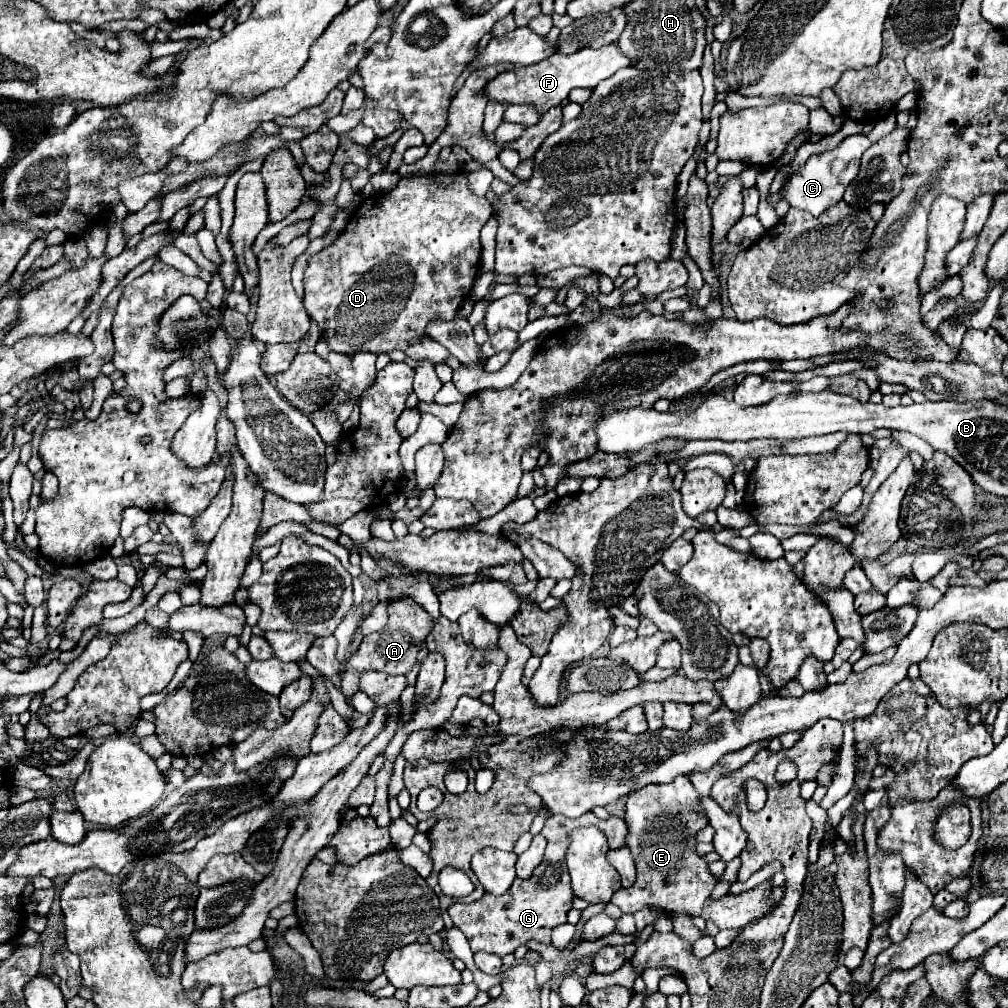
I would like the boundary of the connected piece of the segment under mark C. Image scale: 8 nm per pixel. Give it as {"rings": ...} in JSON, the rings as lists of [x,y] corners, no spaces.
{"rings":[[[855,134],[855,136],[845,138],[833,150],[827,150],[827,152],[811,156],[805,162],[805,166],[801,166],[795,174],[791,174],[791,178],[787,180],[787,184],[779,192],[767,196],[767,202],[775,208],[779,200],[785,200],[789,206],[805,210],[805,212],[811,212],[813,216],[823,214],[829,206],[837,204],[843,198],[843,192],[855,180],[855,176],[859,172],[859,160],[861,160],[863,152],[869,146],[871,146],[871,142],[867,140],[867,136]]]}

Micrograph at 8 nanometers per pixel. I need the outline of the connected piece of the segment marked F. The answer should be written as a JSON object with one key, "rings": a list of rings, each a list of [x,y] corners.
{"rings":[[[617,42],[605,44],[599,50],[591,50],[591,48],[581,48],[573,54],[551,54],[549,58],[529,64],[529,66],[515,66],[509,72],[499,74],[495,80],[491,80],[485,86],[485,96],[489,100],[501,100],[507,104],[533,104],[539,114],[543,114],[543,110],[549,110],[551,106],[561,104],[569,92],[573,88],[589,88],[593,90],[601,80],[613,76],[619,68],[633,64],[633,58],[627,58]]]}

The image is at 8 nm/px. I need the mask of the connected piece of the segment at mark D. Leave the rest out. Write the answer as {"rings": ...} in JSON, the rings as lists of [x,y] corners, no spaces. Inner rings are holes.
{"rings":[[[461,172],[455,176],[441,176],[441,174],[425,174],[425,176],[409,176],[409,178],[401,178],[399,184],[385,194],[373,194],[371,198],[365,198],[361,202],[361,206],[351,214],[345,230],[341,232],[341,236],[337,238],[337,242],[329,248],[323,248],[321,252],[317,252],[315,256],[309,258],[307,268],[305,268],[305,310],[307,316],[317,322],[321,336],[325,338],[325,342],[329,344],[329,350],[339,352],[339,354],[347,354],[353,356],[357,352],[371,352],[371,354],[389,354],[393,350],[401,350],[405,352],[409,344],[421,340],[425,336],[425,328],[429,322],[433,320],[453,320],[457,308],[461,306],[461,302],[469,300],[471,296],[471,288],[473,282],[477,278],[479,272],[479,254],[481,254],[481,242],[479,242],[479,232],[483,228],[483,224],[489,220],[489,216],[493,214],[491,204],[481,198],[475,196],[469,190],[469,180],[467,180],[469,172]]]}

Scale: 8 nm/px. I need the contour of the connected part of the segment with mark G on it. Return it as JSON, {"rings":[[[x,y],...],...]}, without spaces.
{"rings":[[[593,812],[583,814],[581,818],[569,820],[563,814],[551,814],[545,822],[543,836],[547,840],[547,854],[543,862],[533,870],[531,878],[521,880],[515,878],[511,884],[509,892],[503,896],[493,896],[485,894],[481,900],[473,904],[453,904],[449,906],[449,916],[453,924],[467,936],[469,946],[473,952],[489,952],[497,956],[505,956],[515,952],[517,946],[527,944],[529,940],[537,940],[543,944],[551,942],[551,930],[557,924],[567,922],[567,912],[573,906],[573,890],[569,884],[569,872],[565,866],[565,846],[567,846],[567,832],[571,828],[577,828],[579,824],[595,824],[601,826],[601,830],[607,836],[610,849],[623,848],[627,840],[627,826],[621,818],[609,818],[609,820],[599,820]]]}

